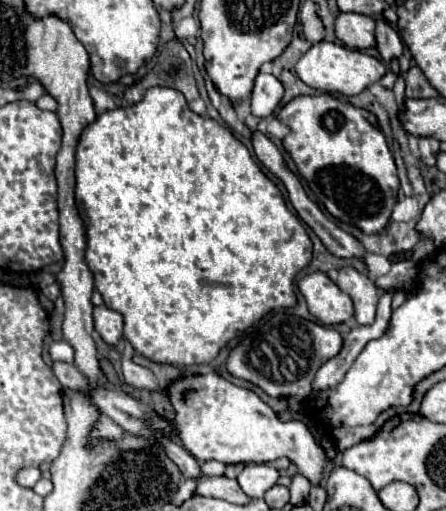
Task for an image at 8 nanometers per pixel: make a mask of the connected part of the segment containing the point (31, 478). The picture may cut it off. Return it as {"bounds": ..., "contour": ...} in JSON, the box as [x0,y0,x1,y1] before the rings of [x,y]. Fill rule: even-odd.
{"bounds":[17,468,41,488],"contour":[[[21,468],[17,472],[17,484],[21,484],[23,488],[33,488],[39,478],[41,478],[39,468]]]}

